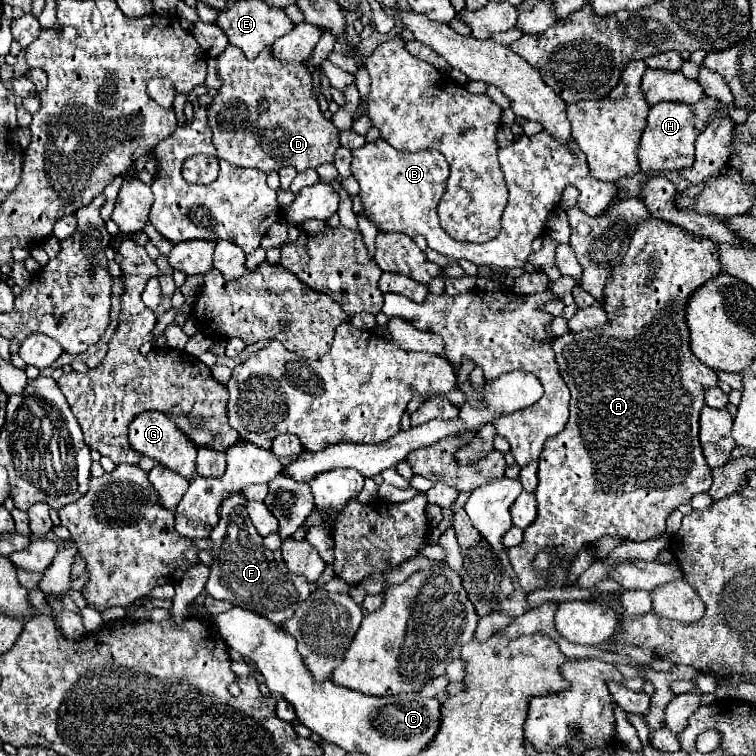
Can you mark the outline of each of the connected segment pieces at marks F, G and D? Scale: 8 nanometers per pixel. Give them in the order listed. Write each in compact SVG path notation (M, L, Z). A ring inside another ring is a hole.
M241 492L223 500L219 522L211 528L209 540L213 542L213 562L205 590L213 598L257 612L267 620L281 624L289 616L293 616L299 602L303 602L309 596L309 582L305 580L305 576L291 574L283 562L269 560L273 558L273 552L265 548L263 536L251 524L245 512L245 496ZM215 546L219 548L215 550Z
M143 412L143 414L139 414L129 424L129 444L141 456L153 458L155 462L163 464L165 468L181 474L185 480L191 480L191 476L195 474L197 448L193 448L193 444L189 444L185 440L183 432L165 414L161 414L161 412Z
M227 46L227 50L217 58L223 86L209 106L209 124L213 130L217 158L263 172L279 170L283 166L295 166L299 172L303 172L307 168L333 162L333 154L339 148L339 130L319 110L319 102L311 92L313 78L309 70L303 64L285 64L285 68L281 68L281 64L273 64L273 60L269 60L267 52L269 48L265 48L265 52L261 52L255 60L245 60L239 48Z

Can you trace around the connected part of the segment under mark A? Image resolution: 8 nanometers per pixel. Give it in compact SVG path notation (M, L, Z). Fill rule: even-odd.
M649 218L645 222L641 222L637 226L637 232L633 232L631 236L631 244L629 244L629 250L627 254L623 256L621 264L611 270L607 282L605 282L605 292L603 292L603 310L607 312L607 322L601 326L601 328L595 328L595 330L583 330L579 334L563 334L559 338L555 338L551 342L551 348L557 356L557 364L559 364L559 374L561 378L565 380L569 392L571 392L571 400L569 400L569 422L565 426L563 432L551 436L549 440L545 440L545 446L543 446L543 452L539 456L539 486L535 490L535 498L537 498L537 518L535 522L525 530L525 542L521 546L515 546L515 548L509 548L507 554L509 554L509 562L515 570L515 576L521 584L521 588L525 588L525 592L533 592L533 590L539 590L539 588L545 588L549 584L547 576L533 568L533 558L535 554L541 550L541 548L551 548L555 544L559 544L557 548L565 550L567 556L575 556L585 544L593 544L597 542L599 538L603 536L619 536L619 538L625 538L625 540L633 540L633 542L645 542L645 540L651 540L651 538L657 538L661 534L665 534L665 522L667 518L671 516L671 512L681 506L681 504L687 504L695 494L701 494L701 492L707 492L713 484L713 478L711 478L711 468L703 456L703 450L701 450L701 444L699 444L699 414L705 406L705 390L711 390L711 388L717 388L719 384L719 378L715 374L715 370L709 370L707 364L699 362L697 356L691 352L689 348L689 328L687 328L687 320L685 320L685 308L689 304L689 298L693 296L693 292L697 288L701 288L705 282L709 282L711 278L719 276L721 274L721 260L719 260L719 248L711 242L711 240L705 240L705 238L699 238L699 236L689 236L687 230L679 228L679 226L673 226L669 222L663 222L663 220L655 220L655 218Z

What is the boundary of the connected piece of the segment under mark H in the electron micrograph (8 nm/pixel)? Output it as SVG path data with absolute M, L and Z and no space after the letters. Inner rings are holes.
M701 98L695 106L689 104L655 104L649 110L647 126L641 136L639 144L639 166L643 172L677 172L683 168L689 168L695 160L695 140L697 136L707 128L713 114L722 108L713 98Z

